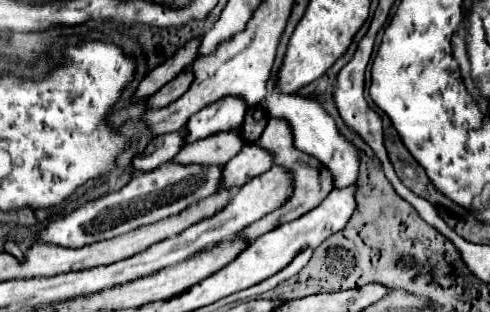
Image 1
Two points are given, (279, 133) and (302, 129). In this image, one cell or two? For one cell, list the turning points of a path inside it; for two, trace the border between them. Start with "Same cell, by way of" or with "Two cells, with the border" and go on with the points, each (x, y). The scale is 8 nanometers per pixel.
Two cells, with the border (269, 121), (286, 121), (292, 132), (294, 147), (299, 152), (307, 153), (309, 156), (316, 158), (321, 163), (321, 166), (327, 168), (331, 176)

